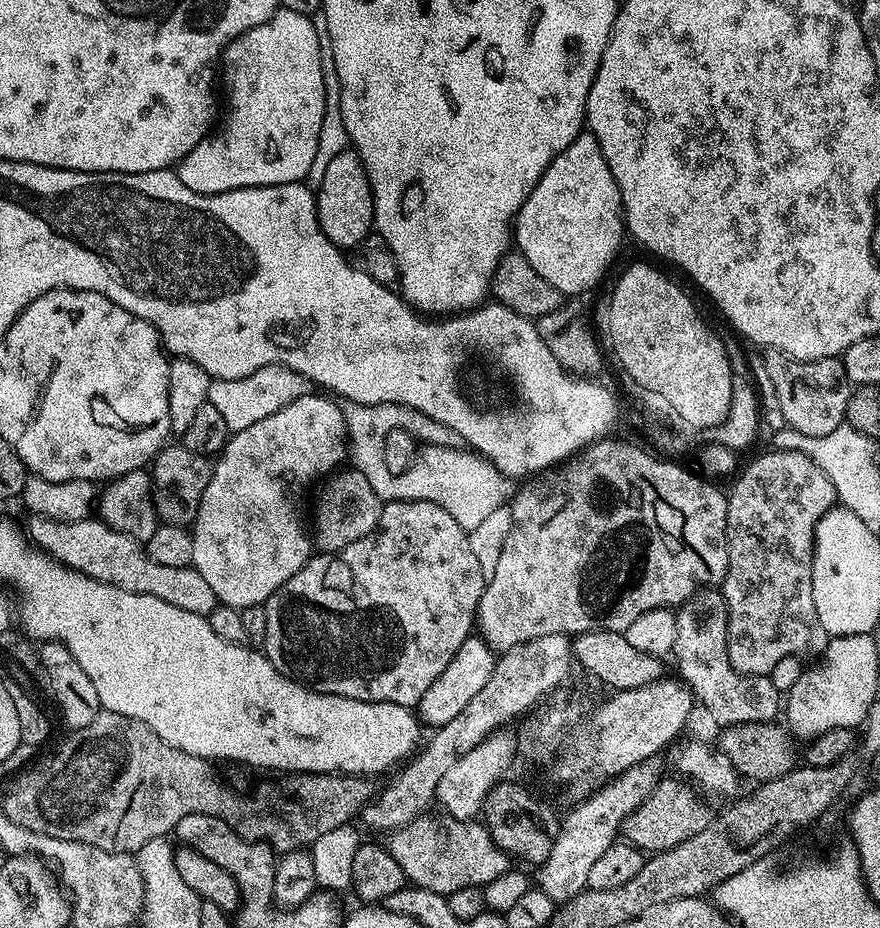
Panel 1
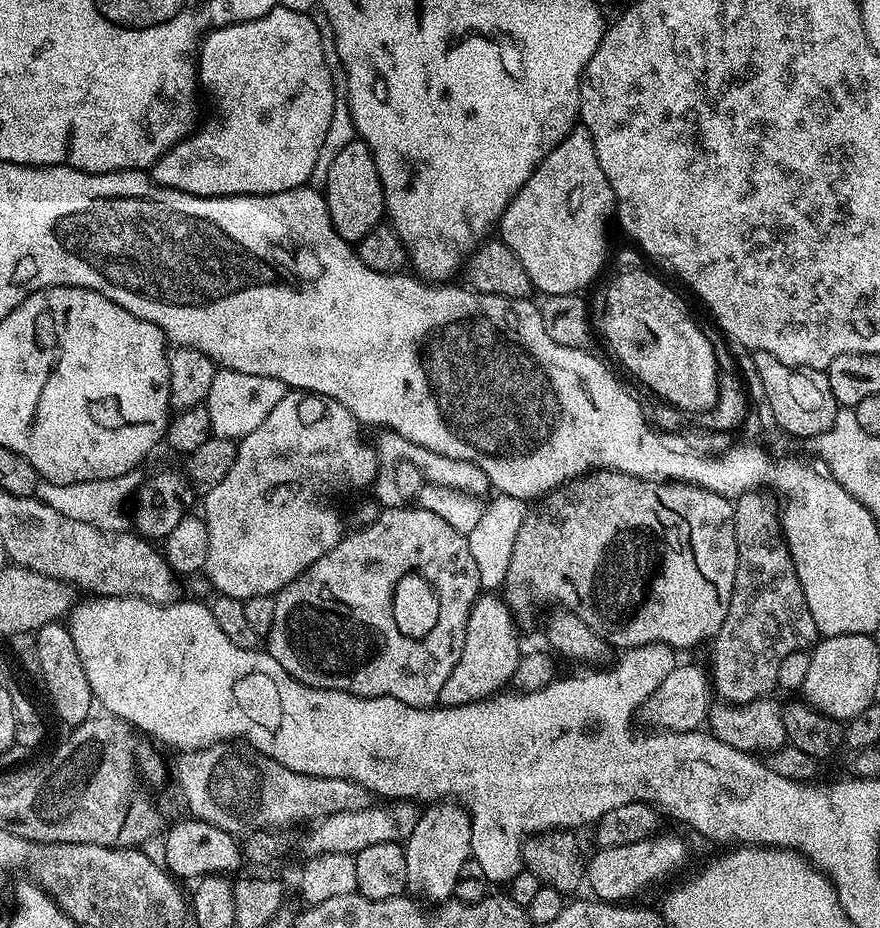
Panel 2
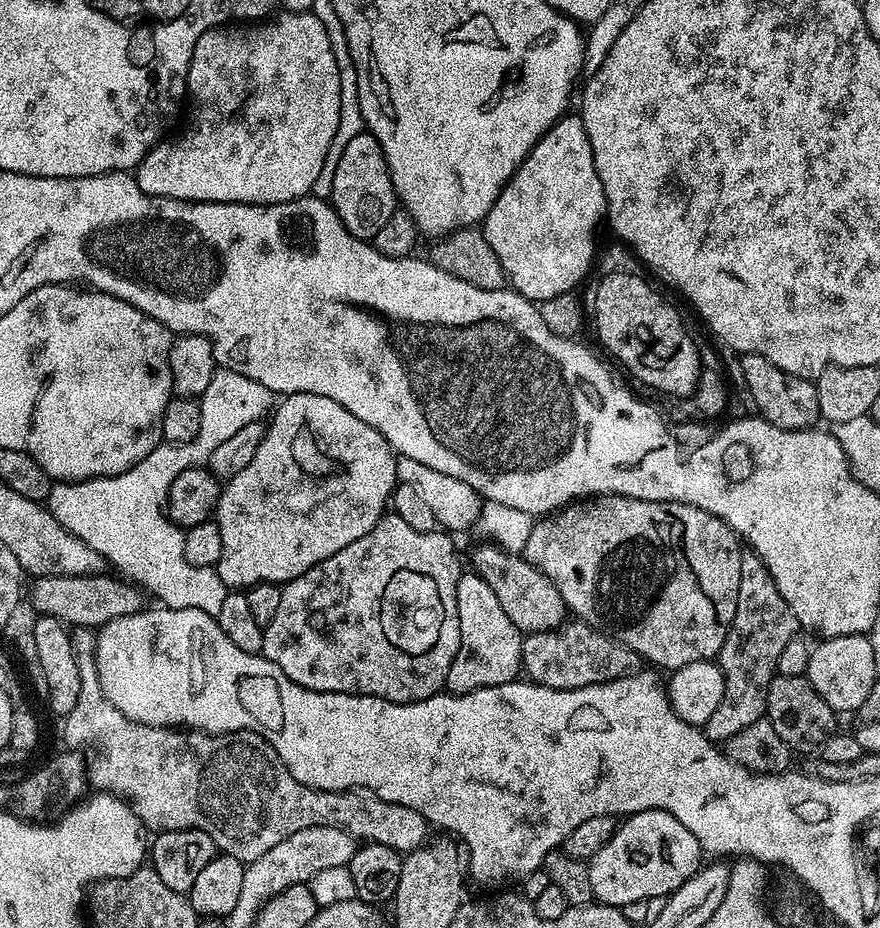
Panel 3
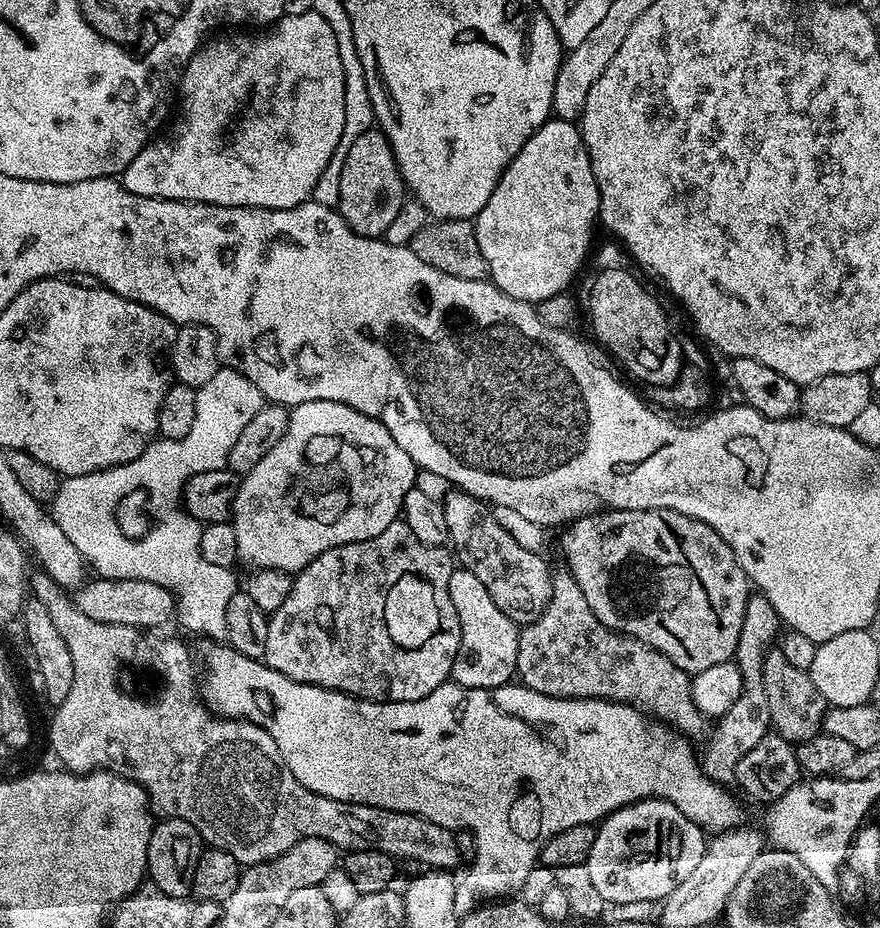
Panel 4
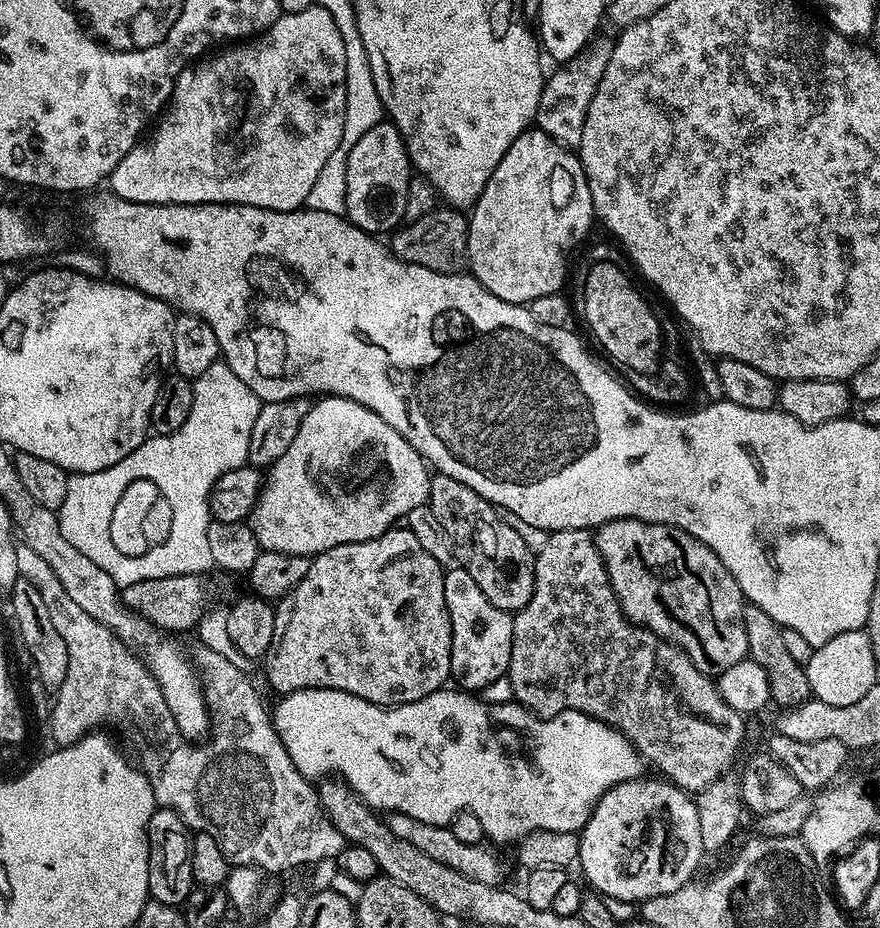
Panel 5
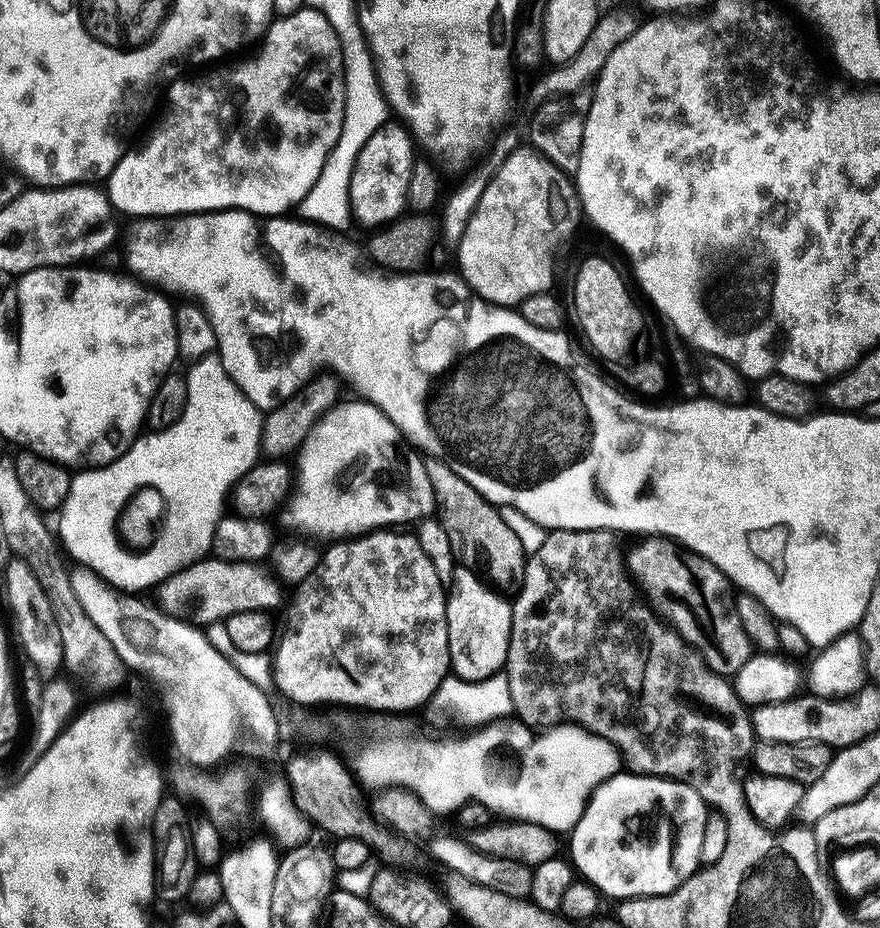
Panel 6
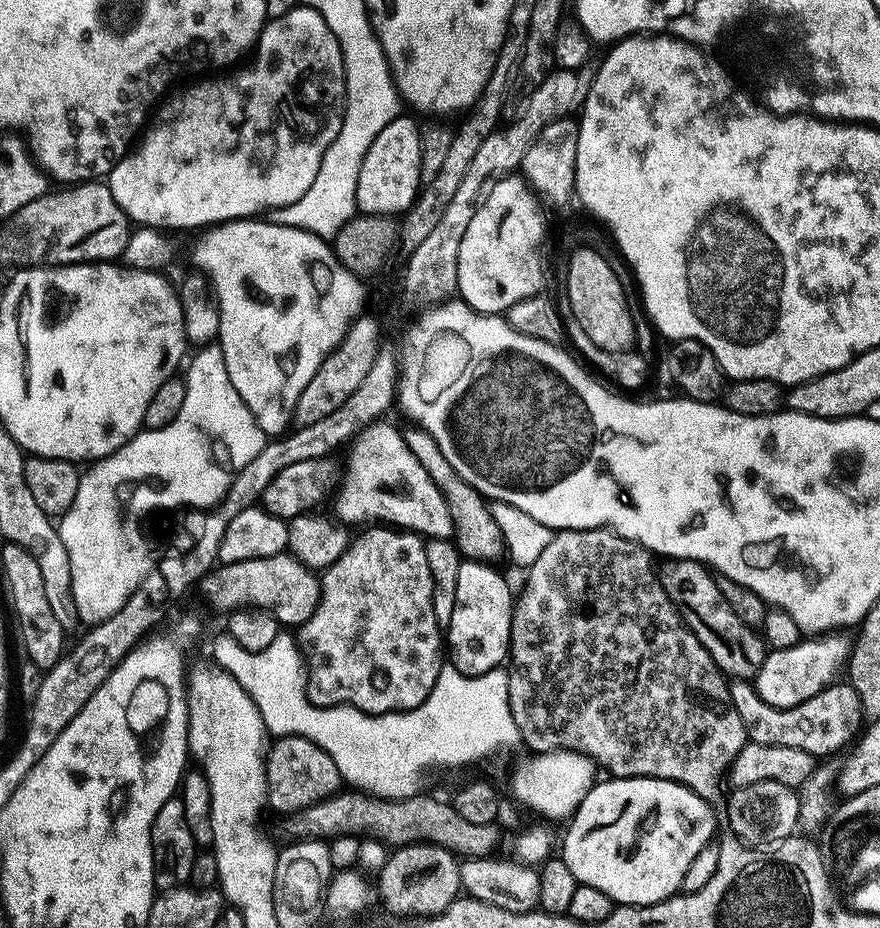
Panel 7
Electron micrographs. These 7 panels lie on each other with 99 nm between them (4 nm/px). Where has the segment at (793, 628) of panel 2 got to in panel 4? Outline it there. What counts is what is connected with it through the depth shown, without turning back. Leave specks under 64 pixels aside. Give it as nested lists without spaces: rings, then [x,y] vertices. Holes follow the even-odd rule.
[[[763,594],[749,595],[746,614],[742,618],[742,634],[738,634],[738,646],[734,657],[734,663],[742,674],[744,685],[738,702],[734,702],[734,706],[730,706],[726,714],[718,717],[717,724],[720,725],[708,742],[708,753],[702,756],[704,771],[717,782],[735,781],[736,767],[746,754],[746,750],[756,746],[772,728],[764,689],[764,659],[768,651],[777,643],[781,632],[782,621],[772,603]]]

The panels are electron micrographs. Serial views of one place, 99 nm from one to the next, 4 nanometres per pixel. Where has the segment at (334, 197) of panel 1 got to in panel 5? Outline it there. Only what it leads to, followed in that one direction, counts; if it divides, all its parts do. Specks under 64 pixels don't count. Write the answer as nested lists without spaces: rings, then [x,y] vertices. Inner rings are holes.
[[[381,122],[366,130],[350,158],[346,158],[346,202],[344,211],[349,224],[373,234],[391,233],[404,220],[406,190],[414,169],[408,159],[408,145],[404,136],[391,122]]]

